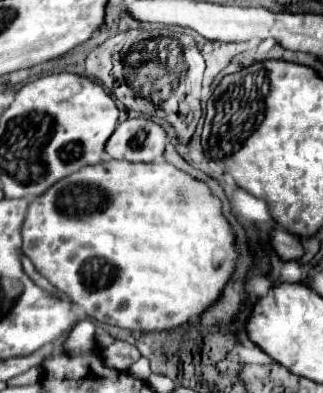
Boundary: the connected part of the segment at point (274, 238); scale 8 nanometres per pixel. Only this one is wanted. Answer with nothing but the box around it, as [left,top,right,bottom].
[270,228,302,260]

